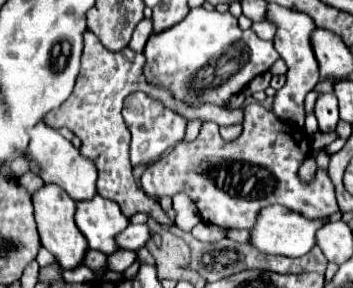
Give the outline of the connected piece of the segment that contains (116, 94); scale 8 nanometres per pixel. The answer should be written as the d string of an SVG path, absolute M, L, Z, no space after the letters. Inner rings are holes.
M85 31L85 49L83 49L83 57L81 57L81 73L77 77L77 85L73 89L73 95L59 109L51 111L45 117L45 123L53 129L67 127L81 139L81 143L83 143L79 149L81 155L93 159L97 169L99 169L97 191L101 197L115 201L121 207L123 215L127 215L127 217L131 217L139 211L145 211L145 213L151 213L157 223L171 227L175 223L163 213L159 199L145 195L135 183L133 167L129 161L131 137L129 137L129 131L127 131L123 117L121 117L123 99L129 93L141 91L141 89L153 89L155 91L155 85L145 81L143 63L145 63L143 53L135 53L129 47L125 47L123 51L111 53L99 43L99 39L91 31Z

